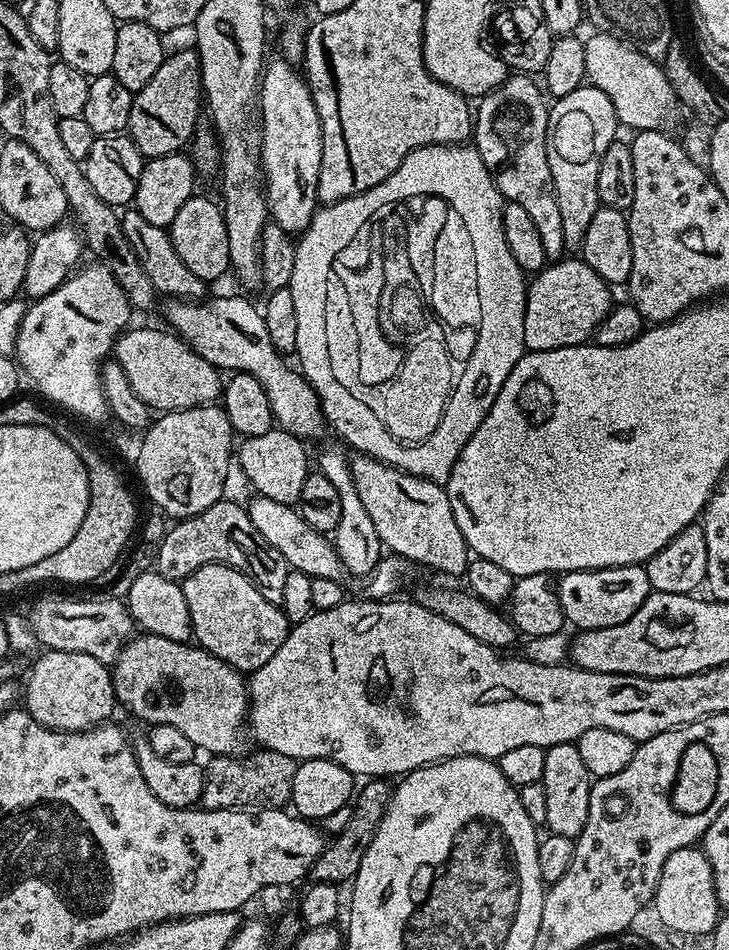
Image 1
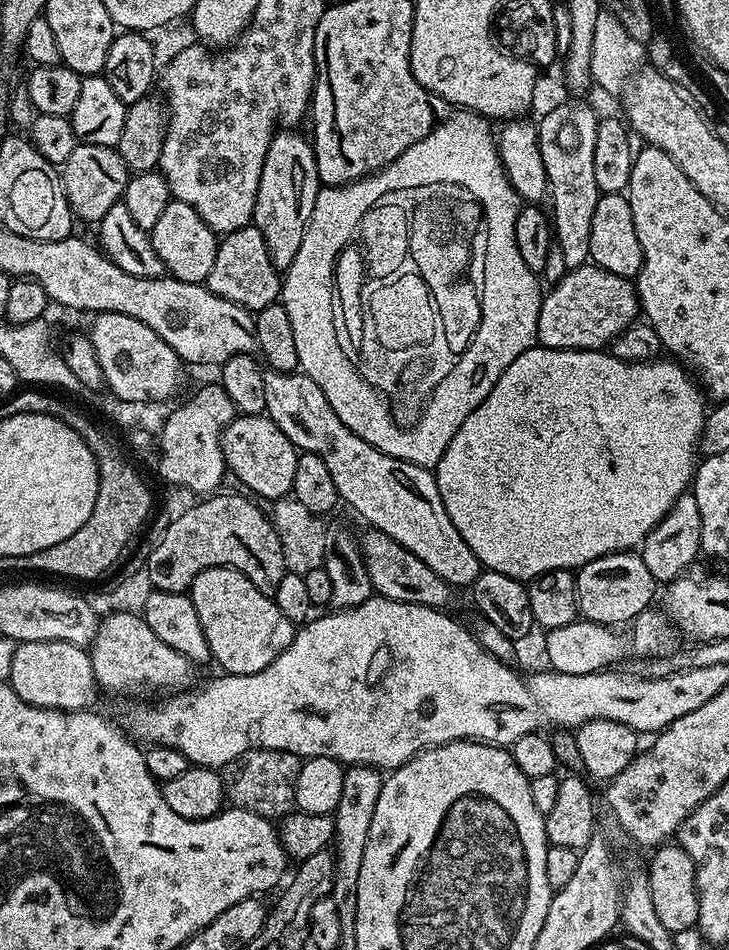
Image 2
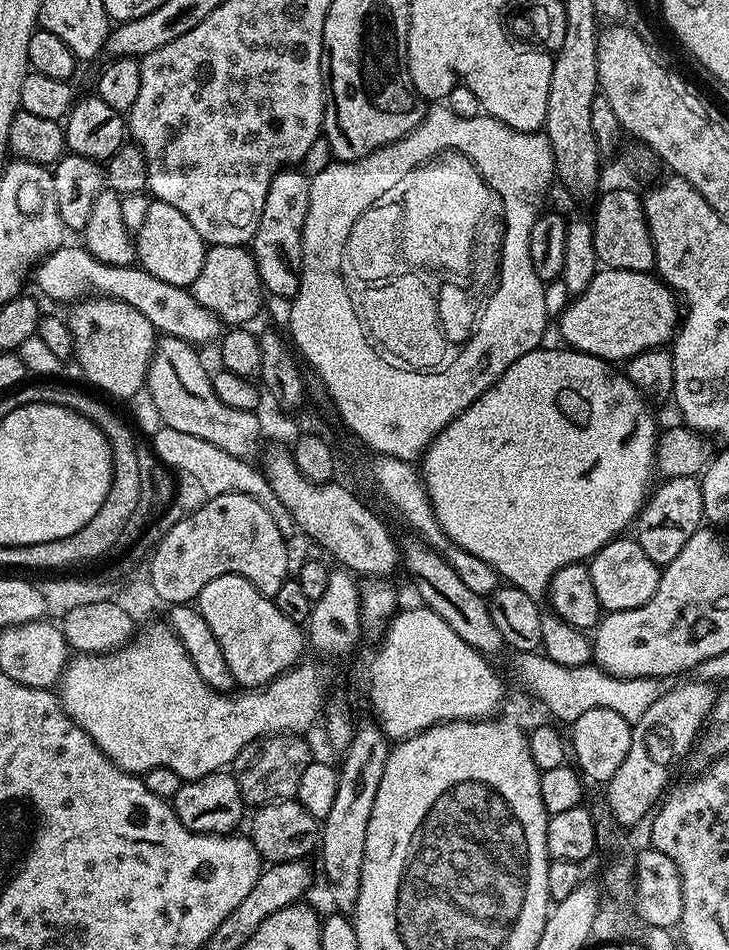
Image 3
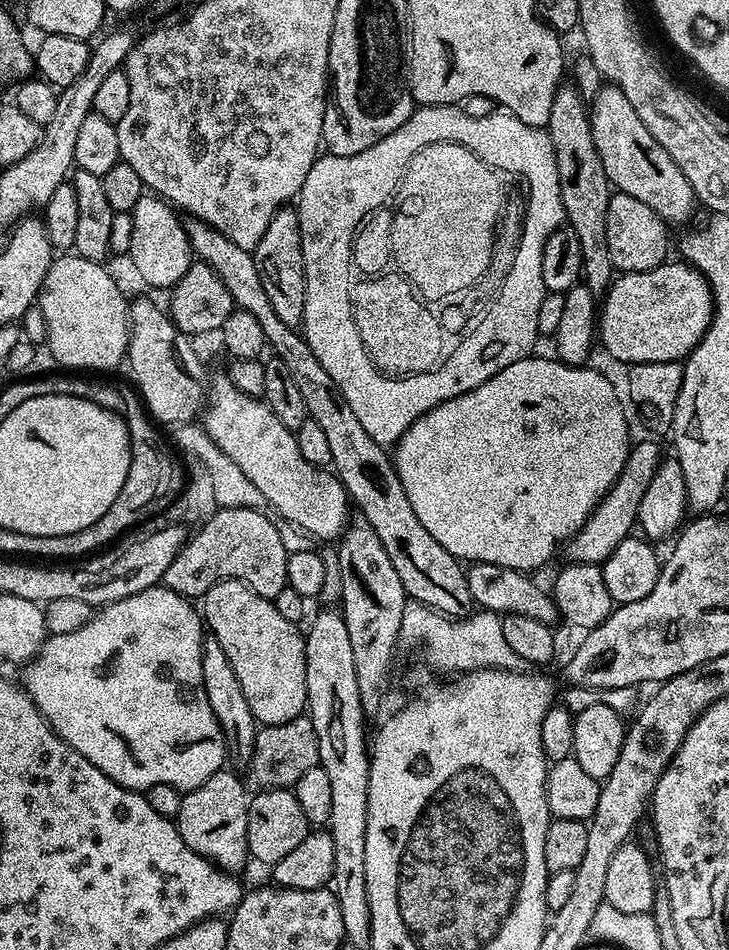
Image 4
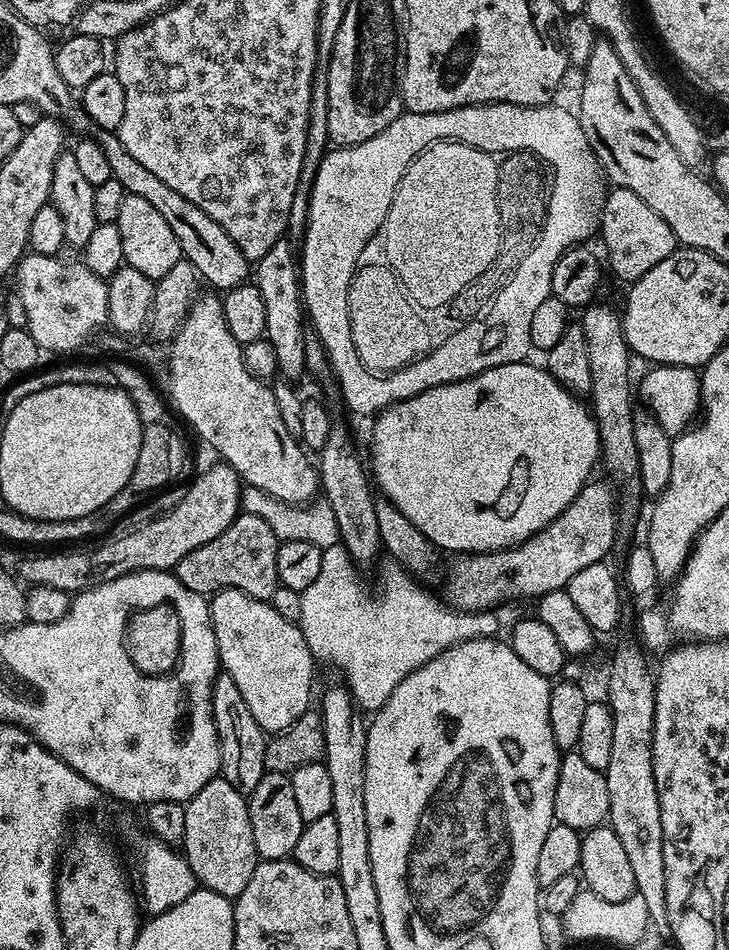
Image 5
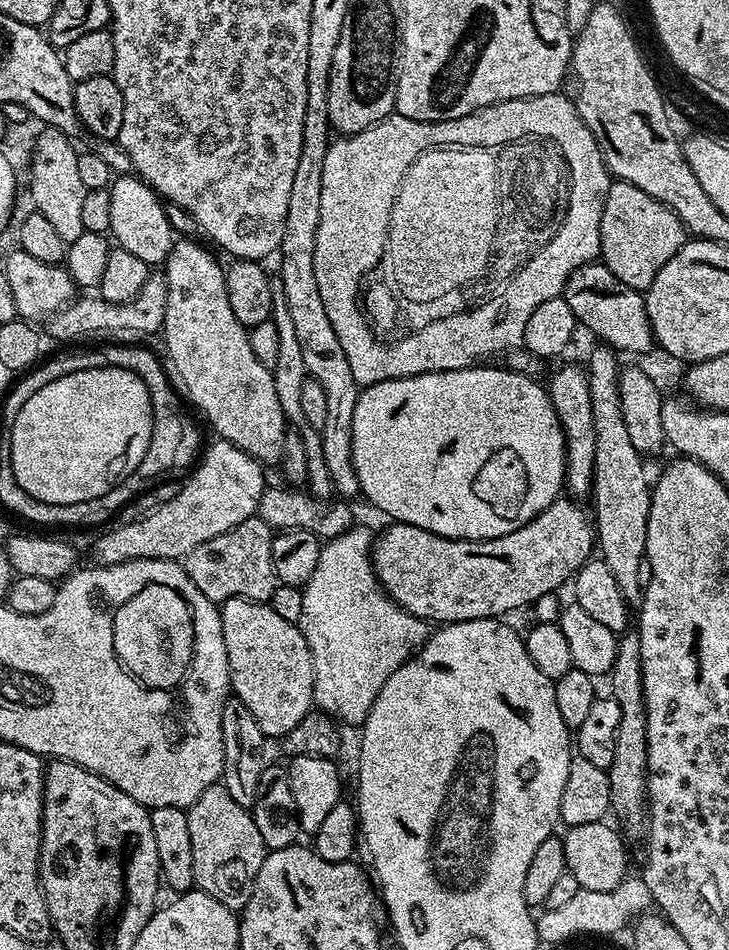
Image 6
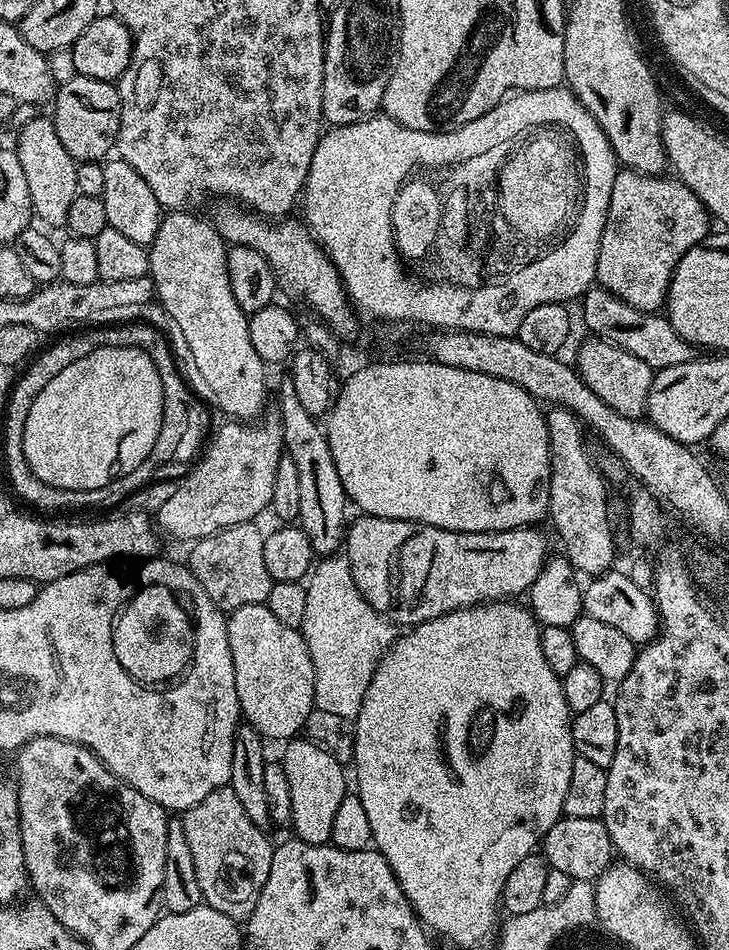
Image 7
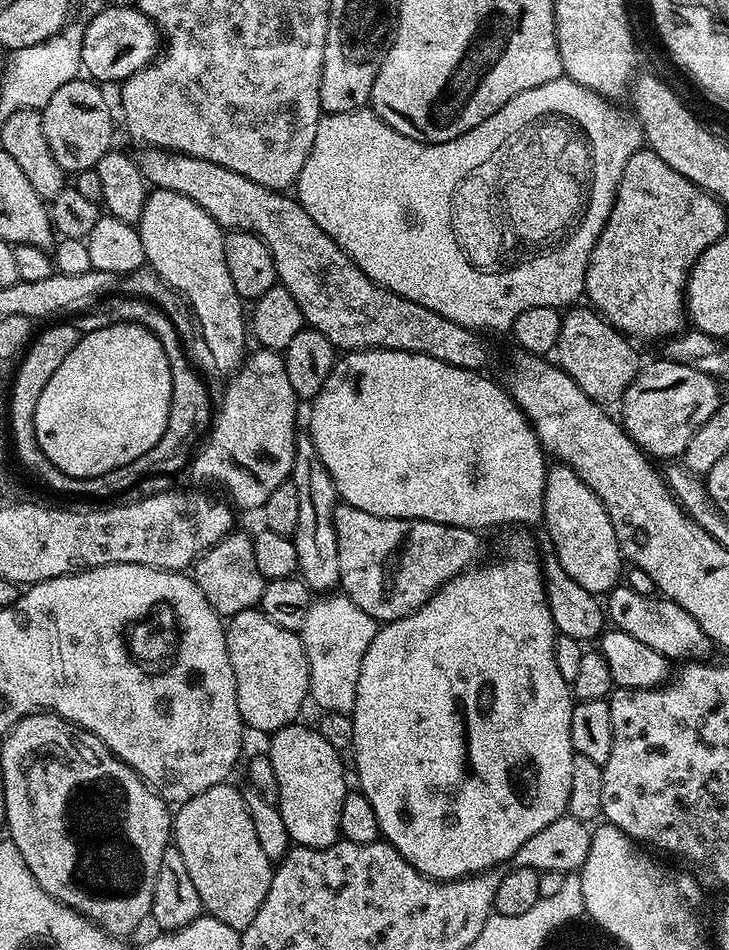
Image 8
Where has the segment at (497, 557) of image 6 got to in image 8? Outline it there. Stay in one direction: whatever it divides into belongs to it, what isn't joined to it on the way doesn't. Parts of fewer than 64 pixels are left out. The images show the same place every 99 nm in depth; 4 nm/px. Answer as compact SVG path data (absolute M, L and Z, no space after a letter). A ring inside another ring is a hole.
M343 502L337 503L334 510L334 534L338 534L339 587L343 595L349 596L354 602L354 606L366 610L366 614L370 614L377 622L414 614L414 610L418 610L435 592L439 592L447 580L473 567L477 563L476 555L480 552L480 540L476 537L479 535L473 529L446 526L429 520L382 518L366 514L366 510L358 510Z

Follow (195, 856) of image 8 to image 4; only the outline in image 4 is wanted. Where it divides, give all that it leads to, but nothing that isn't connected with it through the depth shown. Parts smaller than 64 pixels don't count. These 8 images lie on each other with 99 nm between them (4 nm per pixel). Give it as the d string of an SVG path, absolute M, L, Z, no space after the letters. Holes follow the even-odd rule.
M235 771L216 772L202 786L191 788L182 795L182 806L174 817L176 829L180 831L182 842L190 846L199 856L205 856L213 864L233 873L239 873L244 863L249 863L246 842L246 818L250 792L244 789L245 781L235 776Z

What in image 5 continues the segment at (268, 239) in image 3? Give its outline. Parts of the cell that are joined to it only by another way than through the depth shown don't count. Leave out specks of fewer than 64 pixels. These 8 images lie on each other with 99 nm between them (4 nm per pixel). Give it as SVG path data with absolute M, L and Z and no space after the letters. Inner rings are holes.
M281 238L262 254L262 258L254 264L254 283L258 294L262 294L262 303L266 305L265 337L274 346L274 355L278 358L277 373L283 379L298 382L305 379L306 369L306 313L302 295L302 268L298 263L298 252Z

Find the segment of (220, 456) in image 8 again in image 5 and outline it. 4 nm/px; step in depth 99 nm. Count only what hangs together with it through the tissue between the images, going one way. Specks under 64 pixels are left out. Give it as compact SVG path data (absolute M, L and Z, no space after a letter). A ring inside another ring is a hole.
M219 462L206 472L201 472L196 476L197 480L192 485L187 485L184 488L184 497L182 502L178 502L178 506L174 506L169 512L164 512L157 520L151 520L142 525L138 530L133 532L122 532L119 534L108 534L103 538L93 539L91 542L81 543L79 546L68 546L63 550L48 550L45 556L28 556L20 564L20 572L18 576L25 585L28 586L54 586L54 590L62 590L69 594L84 592L88 588L98 586L102 582L114 582L114 578L122 578L131 572L141 572L142 570L158 570L159 572L166 572L175 569L178 562L182 562L182 558L186 558L186 554L190 554L190 550L198 550L198 546L206 546L206 542L210 542L210 538L218 538L218 534L222 534L222 530L226 530L226 526L230 526L230 522L234 522L236 517L241 515L241 491L242 481L240 476L235 472L229 464Z

